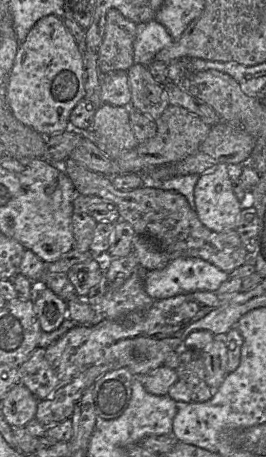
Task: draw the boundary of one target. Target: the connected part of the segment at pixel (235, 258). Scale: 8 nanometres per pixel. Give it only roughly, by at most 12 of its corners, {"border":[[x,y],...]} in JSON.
{"border":[[71,159],[54,166],[78,194],[112,202],[170,261],[230,273],[249,260],[236,230],[211,231],[187,199],[118,190]]}

